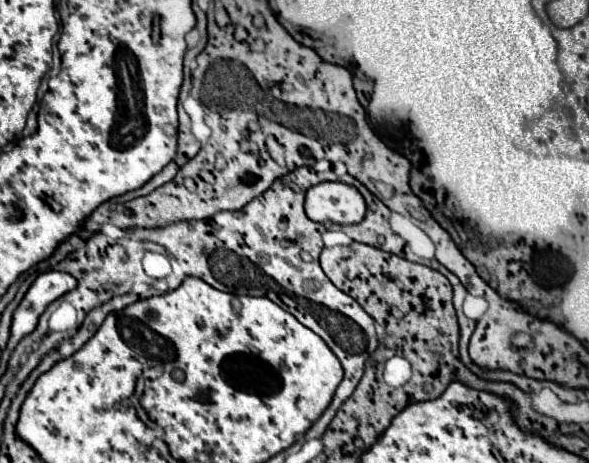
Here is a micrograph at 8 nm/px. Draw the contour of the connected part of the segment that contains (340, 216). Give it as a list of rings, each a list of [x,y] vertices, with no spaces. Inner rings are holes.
[[[321,182],[305,194],[305,214],[319,224],[357,224],[365,210],[363,196],[343,182]]]

